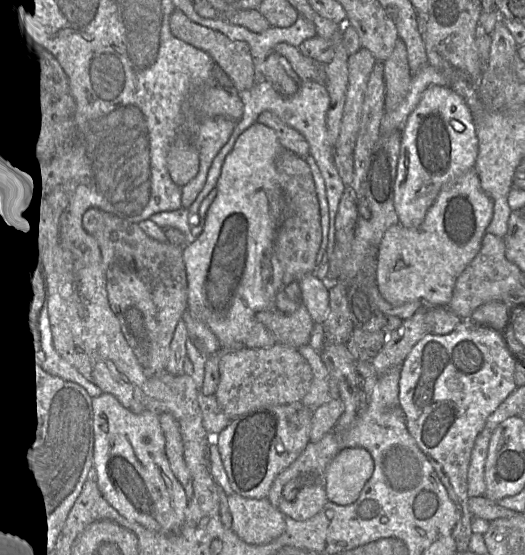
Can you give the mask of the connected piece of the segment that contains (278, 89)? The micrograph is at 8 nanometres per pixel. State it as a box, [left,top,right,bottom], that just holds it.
[189,51,346,254]

